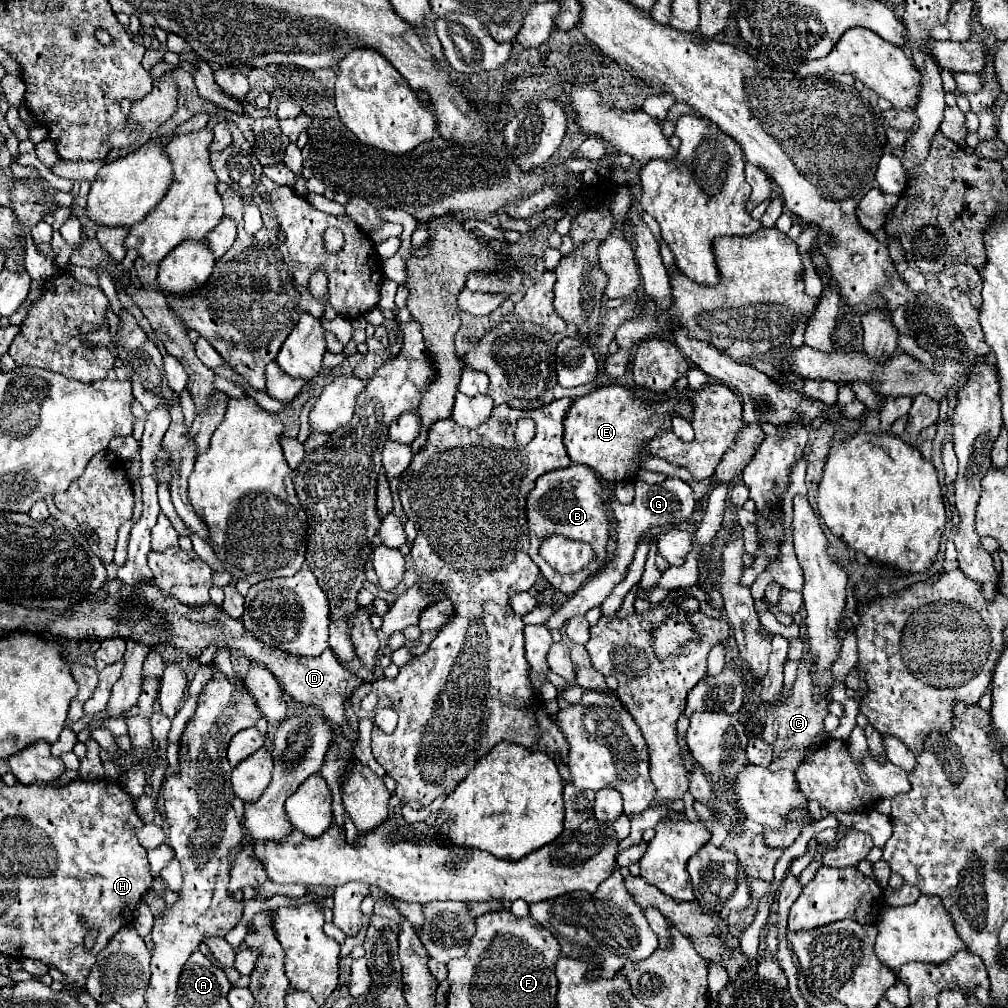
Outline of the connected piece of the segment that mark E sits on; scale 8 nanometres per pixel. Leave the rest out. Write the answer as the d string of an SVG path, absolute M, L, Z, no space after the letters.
M603 386L571 402L565 414L563 442L573 464L585 464L593 468L609 482L631 480L637 470L637 464L633 460L641 456L641 446L651 440L661 428L671 426L673 412L689 420L691 404L685 398L671 398L667 402L645 406L643 400L635 398L631 390L623 386Z

